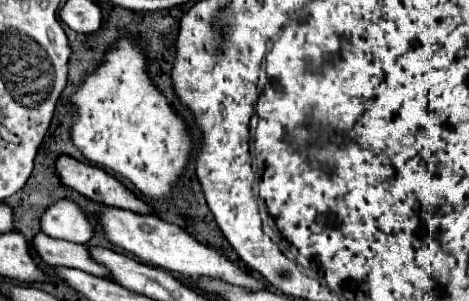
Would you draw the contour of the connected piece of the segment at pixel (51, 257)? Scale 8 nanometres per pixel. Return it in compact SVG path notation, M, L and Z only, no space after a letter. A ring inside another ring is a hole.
M38 233L34 237L34 249L42 257L42 261L52 267L80 269L84 273L110 279L110 271L106 271L106 267L90 259L90 251L86 245L78 245L78 243L48 237L46 233Z

